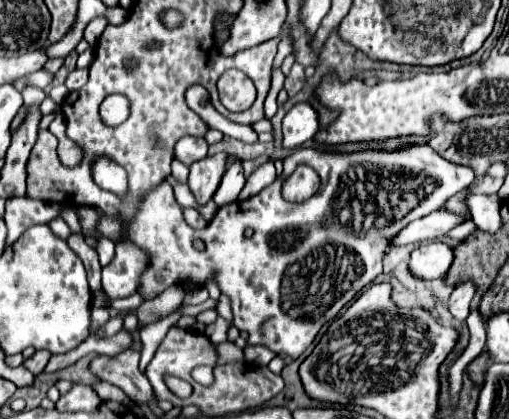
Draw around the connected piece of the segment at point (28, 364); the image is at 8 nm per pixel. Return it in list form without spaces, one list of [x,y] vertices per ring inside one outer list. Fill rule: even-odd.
[[[37,350],[31,358],[27,358],[27,360],[23,362],[23,366],[25,366],[29,372],[33,372],[33,374],[37,376],[37,374],[43,372],[43,368],[45,368],[45,364],[47,364],[49,358],[51,358],[49,352],[45,352],[45,350]]]

